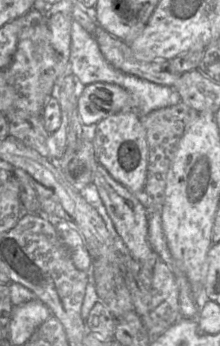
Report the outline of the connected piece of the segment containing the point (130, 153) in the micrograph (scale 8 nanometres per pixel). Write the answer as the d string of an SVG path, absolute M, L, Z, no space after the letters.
M134 110L120 112L101 120L90 131L98 163L133 195L142 191L147 175L148 144L141 117Z

